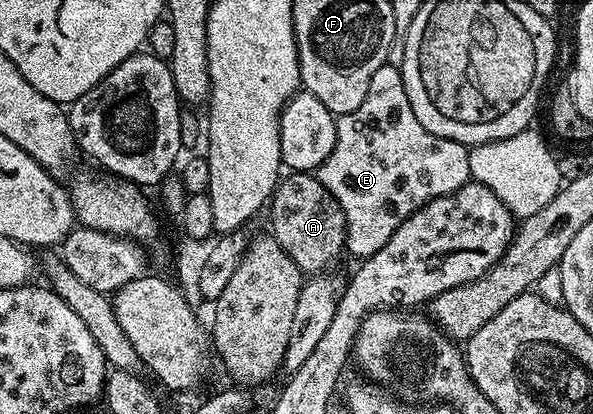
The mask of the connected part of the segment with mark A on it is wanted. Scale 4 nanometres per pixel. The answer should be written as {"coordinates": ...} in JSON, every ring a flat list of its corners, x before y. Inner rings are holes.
{"coordinates":[[291,172,284,175,274,185,269,212,270,208,270,235,275,237,281,250,285,250,289,258,293,258,300,272,322,274,332,267,331,263,339,255,344,255,347,247,345,214,337,198,333,198,333,194,329,194,325,186,321,186,318,175,309,172]]}

